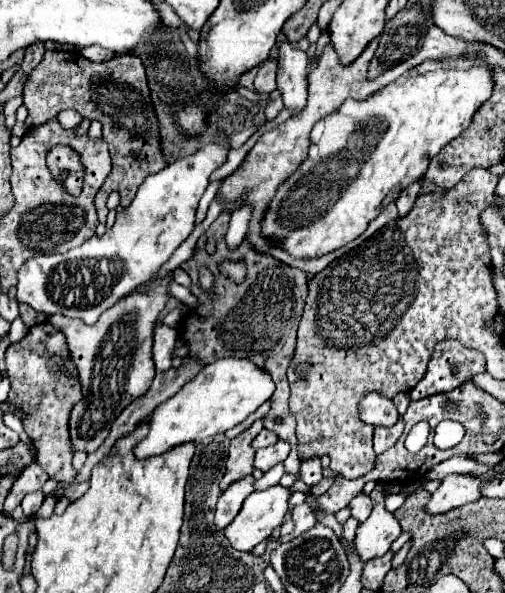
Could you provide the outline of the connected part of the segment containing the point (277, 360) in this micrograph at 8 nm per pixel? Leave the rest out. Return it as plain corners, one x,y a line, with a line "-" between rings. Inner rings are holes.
222,213
204,233
206,237
216,239
216,253
208,257
202,247
196,247
194,259
180,265
192,279
190,293
196,297
198,305
192,307
180,321
184,343
188,345
188,357
198,359
200,365
214,363
220,357
238,357
238,359
250,359
260,369
266,369
270,373
272,381
276,383
276,391
270,399
270,411
264,417
264,427
274,431
280,439
290,443
290,453
284,461
284,469
290,475
298,475
300,471
300,459
297,454
296,419
292,417
288,409
288,397
290,397
290,385
286,381
286,369
296,349
296,331
304,309
304,299
308,293
306,285
306,273
300,269
292,269
284,263
278,263
270,255
256,253
248,247
248,243
242,243
236,251
230,251
226,247
225,235
230,221
230,213
-
220,261
244,261
246,263
246,277
242,283
234,285
232,279
224,277
220,273
-
206,265
216,279
214,285
214,297
202,293
198,287
198,267
-
276,419
282,419
280,425
276,425

